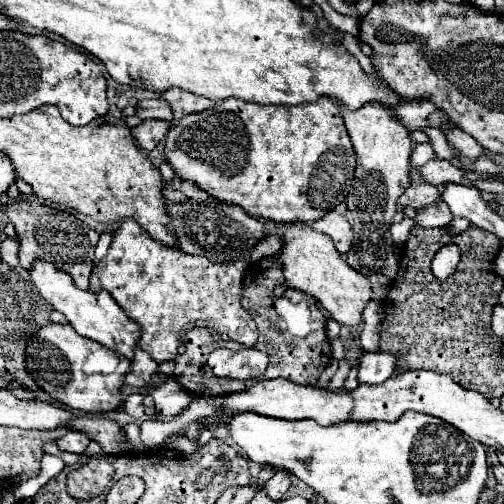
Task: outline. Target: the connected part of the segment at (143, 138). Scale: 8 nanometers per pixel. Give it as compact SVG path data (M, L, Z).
M144 120L140 126L132 128L132 134L136 136L136 142L142 150L150 152L154 150L154 146L166 136L166 132L170 130L172 122L162 122L162 120Z

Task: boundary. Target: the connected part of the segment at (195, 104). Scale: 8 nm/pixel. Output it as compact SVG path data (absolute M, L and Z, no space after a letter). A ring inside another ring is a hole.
M172 88L170 92L164 92L162 98L174 108L174 120L180 120L182 116L188 116L188 114L194 114L194 112L208 110L216 104L208 98L200 98L192 92L182 92L178 88Z

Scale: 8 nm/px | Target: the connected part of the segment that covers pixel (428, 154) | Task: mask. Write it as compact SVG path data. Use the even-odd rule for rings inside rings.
M416 144L410 156L410 166L424 166L428 160L432 160L432 156L434 156L432 144Z

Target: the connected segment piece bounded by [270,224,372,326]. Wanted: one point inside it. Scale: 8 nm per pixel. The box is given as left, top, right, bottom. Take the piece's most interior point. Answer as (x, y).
(311, 264)

